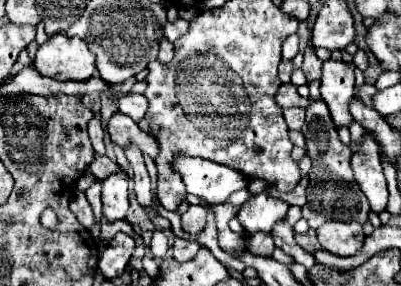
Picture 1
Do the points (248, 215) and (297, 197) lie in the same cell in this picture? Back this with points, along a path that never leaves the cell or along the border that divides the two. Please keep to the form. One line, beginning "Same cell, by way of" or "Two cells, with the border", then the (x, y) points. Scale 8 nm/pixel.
Two cells, with the border (267, 190), (275, 198), (281, 199), (283, 200), (283, 202), (286, 202), (288, 205), (290, 205)

